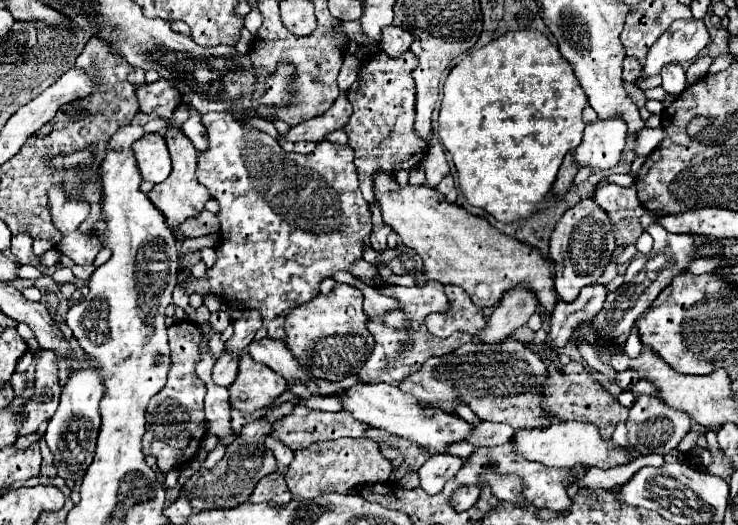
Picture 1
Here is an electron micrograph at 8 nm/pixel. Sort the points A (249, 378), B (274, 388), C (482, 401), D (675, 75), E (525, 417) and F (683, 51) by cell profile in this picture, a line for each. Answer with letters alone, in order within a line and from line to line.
A B
C E
D
F

